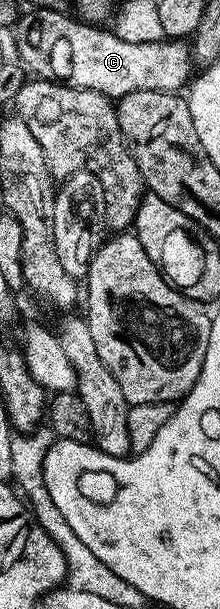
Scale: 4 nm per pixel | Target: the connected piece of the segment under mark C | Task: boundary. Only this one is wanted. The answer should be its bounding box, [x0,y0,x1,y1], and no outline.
[61,16,195,100]

